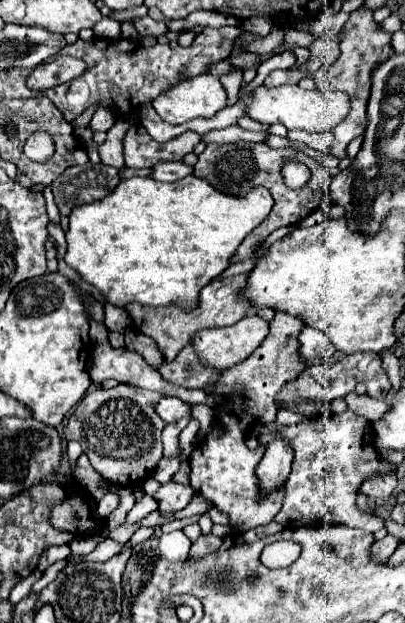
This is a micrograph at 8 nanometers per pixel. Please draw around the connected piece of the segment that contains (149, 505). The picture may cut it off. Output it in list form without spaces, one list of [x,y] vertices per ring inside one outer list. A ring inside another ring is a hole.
[[[144,496],[144,498],[142,498],[142,500],[138,500],[138,502],[134,504],[134,508],[128,512],[128,518],[126,518],[126,522],[128,522],[128,524],[140,522],[144,516],[148,516],[150,512],[154,512],[156,508],[158,508],[156,500],[154,500],[152,496]]]

